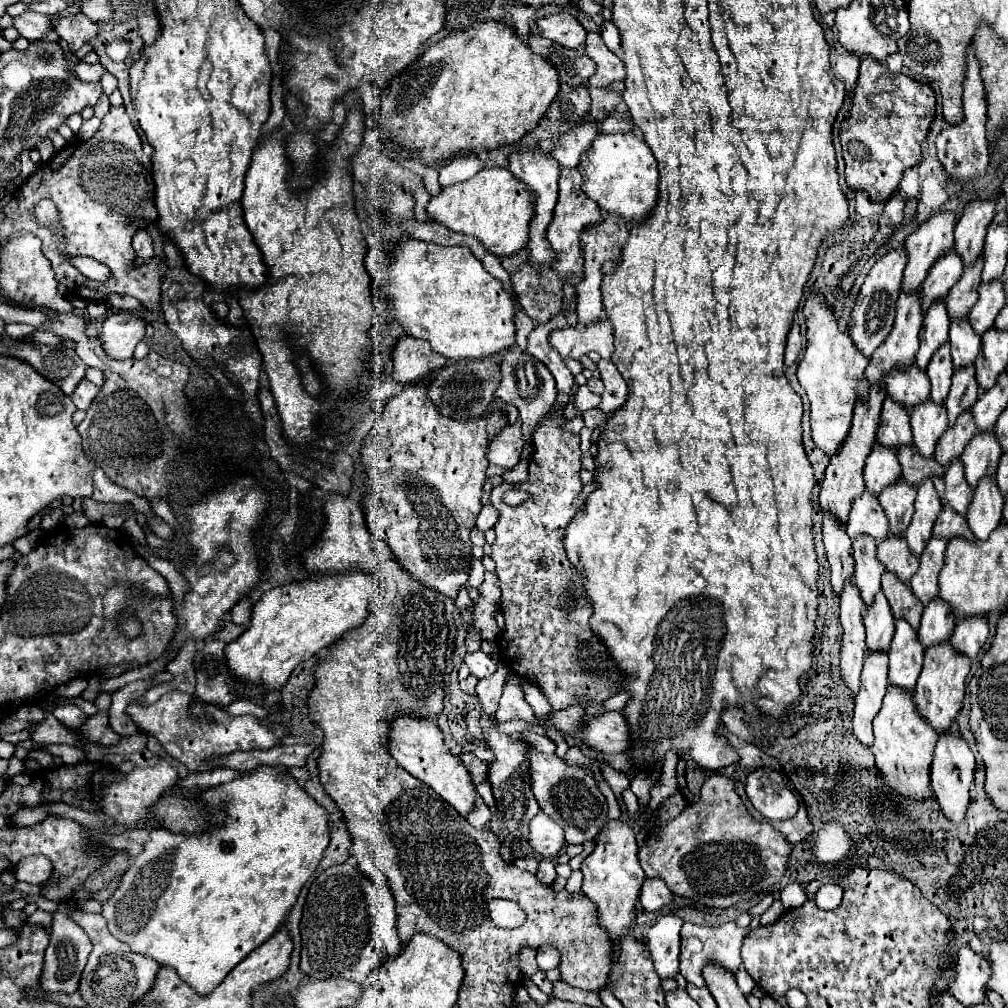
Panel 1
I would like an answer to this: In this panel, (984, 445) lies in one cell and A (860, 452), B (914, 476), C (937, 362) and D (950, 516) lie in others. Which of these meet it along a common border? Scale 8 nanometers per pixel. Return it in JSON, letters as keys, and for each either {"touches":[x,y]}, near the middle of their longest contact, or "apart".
{"A":"apart","B":"apart","C":"apart","D":"apart"}

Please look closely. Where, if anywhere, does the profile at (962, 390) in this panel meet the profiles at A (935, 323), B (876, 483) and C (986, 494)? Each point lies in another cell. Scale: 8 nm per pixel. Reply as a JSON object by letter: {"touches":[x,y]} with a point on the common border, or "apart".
{"A":"apart","B":"apart","C":"apart"}

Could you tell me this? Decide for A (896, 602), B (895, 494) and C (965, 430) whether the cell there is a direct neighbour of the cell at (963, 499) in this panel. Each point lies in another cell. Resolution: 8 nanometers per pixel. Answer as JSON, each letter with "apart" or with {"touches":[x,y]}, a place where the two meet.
{"A":"apart","B":"apart","C":{"touches":[953,462]}}

